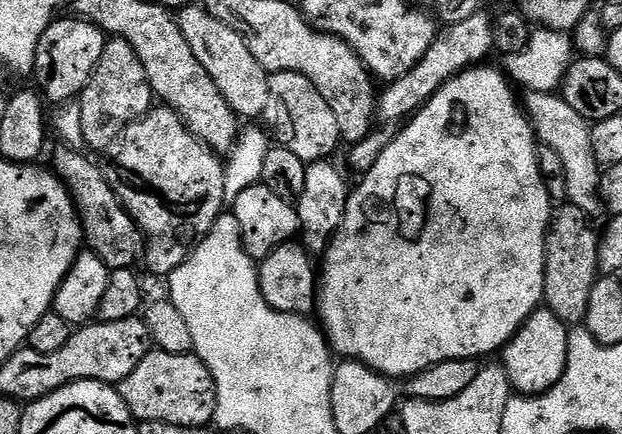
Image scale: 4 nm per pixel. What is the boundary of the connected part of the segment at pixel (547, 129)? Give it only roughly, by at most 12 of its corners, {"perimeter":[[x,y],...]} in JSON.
{"perimeter":[[528,91],[532,132],[564,166],[567,202],[601,214],[588,120],[563,94]]}

